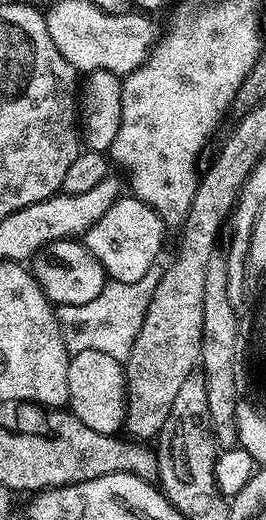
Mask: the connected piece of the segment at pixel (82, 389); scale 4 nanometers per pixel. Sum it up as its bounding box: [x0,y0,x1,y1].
[67,350,126,436]

